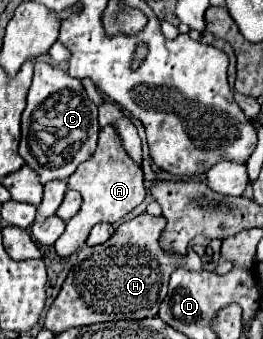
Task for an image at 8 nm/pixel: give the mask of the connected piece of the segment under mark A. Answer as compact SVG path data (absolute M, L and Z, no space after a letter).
M103 126L99 130L99 142L95 154L91 154L89 160L81 162L77 170L67 178L69 188L77 190L83 198L81 210L67 222L65 232L61 238L55 242L55 252L59 256L71 256L73 252L79 250L79 244L87 240L89 230L99 224L109 220L109 224L121 220L127 216L135 206L139 206L145 198L145 184L143 184L143 170L141 166L129 158L129 154L123 148L123 142L119 134L113 130L113 126Z

